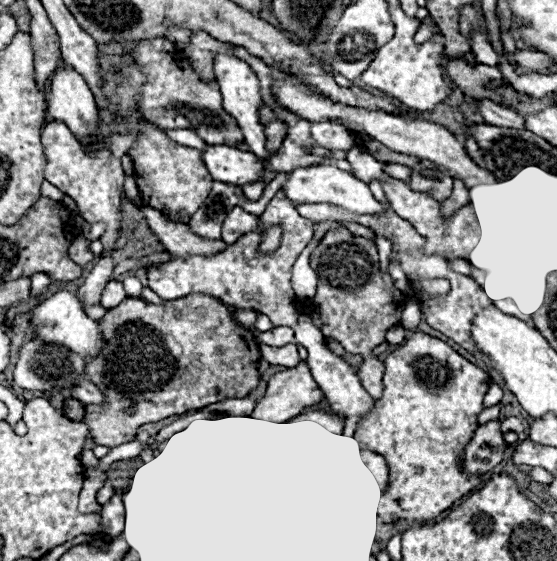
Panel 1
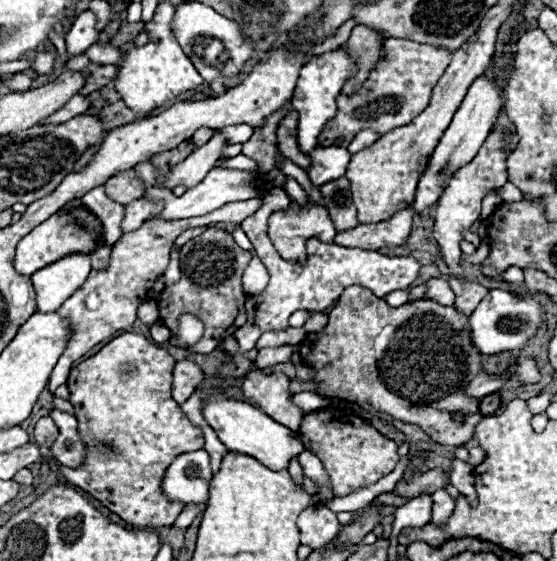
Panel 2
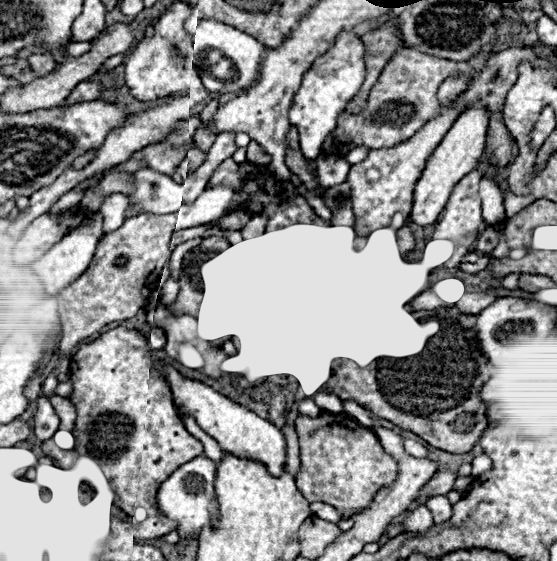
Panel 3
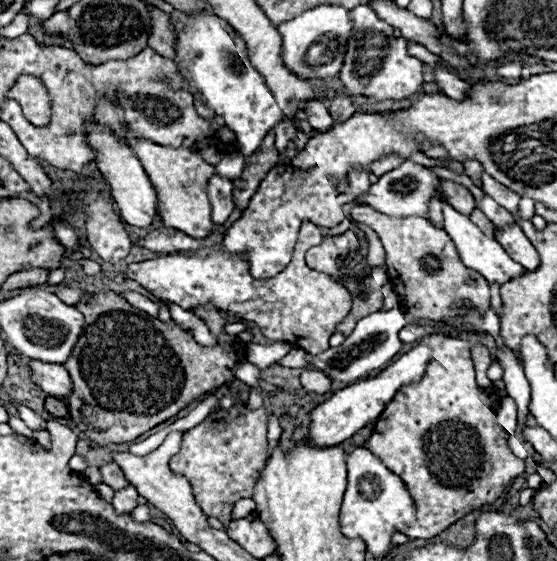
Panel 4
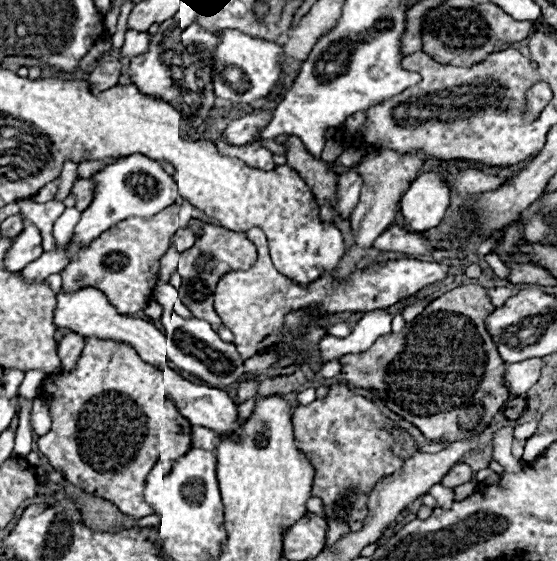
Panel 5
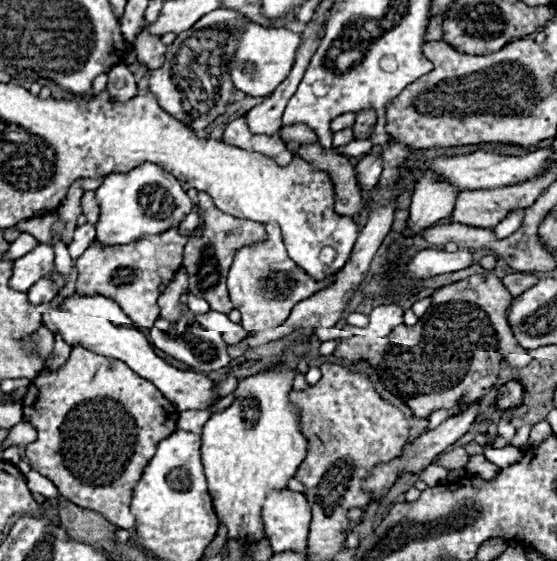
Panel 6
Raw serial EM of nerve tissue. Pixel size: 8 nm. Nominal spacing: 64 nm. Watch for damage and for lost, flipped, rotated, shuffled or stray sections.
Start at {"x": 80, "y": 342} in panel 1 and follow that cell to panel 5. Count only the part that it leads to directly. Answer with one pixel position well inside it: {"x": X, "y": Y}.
{"x": 532, "y": 325}

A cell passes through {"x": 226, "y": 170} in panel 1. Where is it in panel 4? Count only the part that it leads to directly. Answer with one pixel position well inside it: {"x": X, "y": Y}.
{"x": 231, "y": 167}

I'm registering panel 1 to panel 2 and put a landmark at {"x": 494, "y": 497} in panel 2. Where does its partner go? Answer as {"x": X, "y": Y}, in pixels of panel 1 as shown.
{"x": 62, "y": 497}

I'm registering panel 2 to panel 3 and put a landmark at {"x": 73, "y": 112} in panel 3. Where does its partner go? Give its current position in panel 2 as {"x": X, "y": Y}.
{"x": 73, "y": 122}

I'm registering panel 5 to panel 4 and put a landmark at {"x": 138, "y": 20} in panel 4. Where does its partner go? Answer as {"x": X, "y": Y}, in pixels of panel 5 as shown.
{"x": 425, "y": 23}

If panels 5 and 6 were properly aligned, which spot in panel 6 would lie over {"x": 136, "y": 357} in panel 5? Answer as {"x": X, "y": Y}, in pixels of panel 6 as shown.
{"x": 124, "y": 367}

